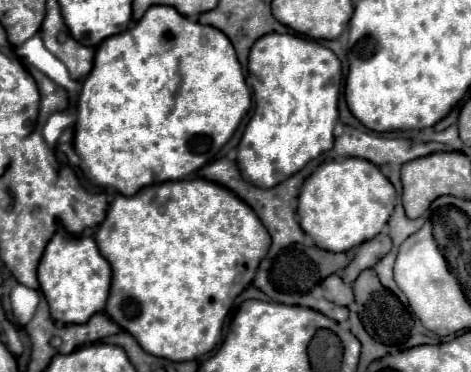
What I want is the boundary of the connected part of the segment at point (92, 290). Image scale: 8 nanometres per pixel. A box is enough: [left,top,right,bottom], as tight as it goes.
[39,230,111,324]

